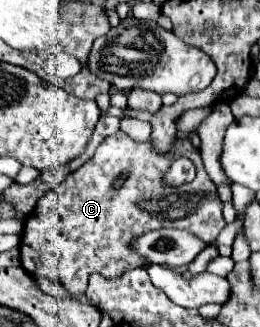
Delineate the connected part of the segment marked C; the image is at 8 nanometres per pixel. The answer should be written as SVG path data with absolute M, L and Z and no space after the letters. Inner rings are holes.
M117 132L109 138L103 140L103 144L97 148L95 156L83 164L79 170L69 172L59 186L49 190L43 198L37 200L37 206L33 214L25 220L19 252L21 252L21 266L31 274L31 276L45 276L49 280L59 280L71 294L81 296L83 290L87 288L87 278L97 272L105 278L115 278L117 274L123 274L125 270L131 268L145 268L147 262L145 258L137 256L135 250L131 250L131 240L149 232L149 230L161 230L161 228L181 228L187 230L207 244L215 244L219 232L227 226L223 218L223 202L217 196L217 186L213 180L207 176L199 152L193 148L189 140L179 138L177 146L165 154L161 154L151 142L135 142L131 140L125 132ZM179 156L189 156L193 158L193 164L197 166L197 176L191 184L181 184L181 186L167 186L162 179L168 170L173 158ZM119 174L127 174L125 180L117 190L115 180Z

